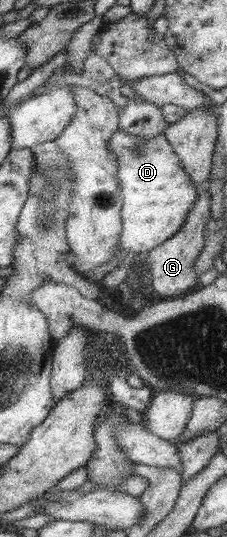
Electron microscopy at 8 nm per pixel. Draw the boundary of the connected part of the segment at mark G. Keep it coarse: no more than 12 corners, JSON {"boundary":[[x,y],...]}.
{"boundary":[[201,186],[177,232],[144,254],[160,297],[189,292],[205,243],[209,191]]}

